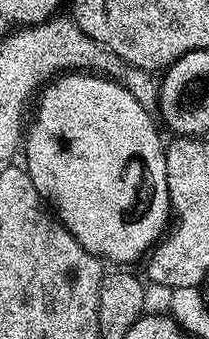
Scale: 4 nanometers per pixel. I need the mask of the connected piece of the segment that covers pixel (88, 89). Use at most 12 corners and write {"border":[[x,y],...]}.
{"border":[[123,84],[42,89],[25,167],[94,256],[173,220],[165,140]]}

